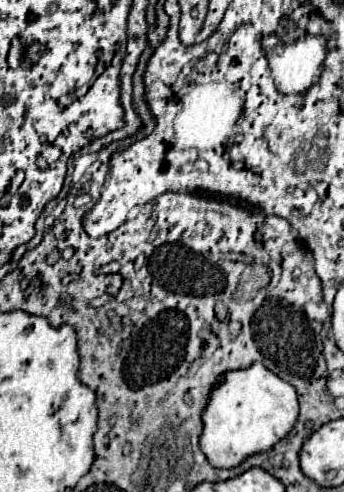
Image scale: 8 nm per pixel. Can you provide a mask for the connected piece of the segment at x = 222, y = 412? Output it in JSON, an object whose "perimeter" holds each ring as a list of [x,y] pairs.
{"perimeter":[[[252,363],[244,369],[224,371],[224,381],[210,391],[208,405],[202,411],[200,447],[214,467],[238,467],[246,455],[268,451],[298,417],[298,399],[290,383],[268,371],[262,363]]]}

